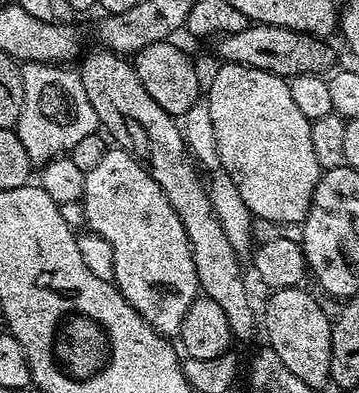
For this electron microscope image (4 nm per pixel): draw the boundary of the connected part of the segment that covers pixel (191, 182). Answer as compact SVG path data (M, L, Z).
M104 48L96 49L82 57L84 60L77 71L100 127L107 130L106 135L111 140L113 138L120 149L138 158L152 179L163 188L192 244L192 259L195 260L200 291L223 308L234 339L240 341L251 337L255 330L255 312L241 272L239 256L231 248L231 242L214 215L208 189L202 178L200 180L200 171L188 154L186 139L184 142L175 124L176 119L164 112L148 95L126 57Z

